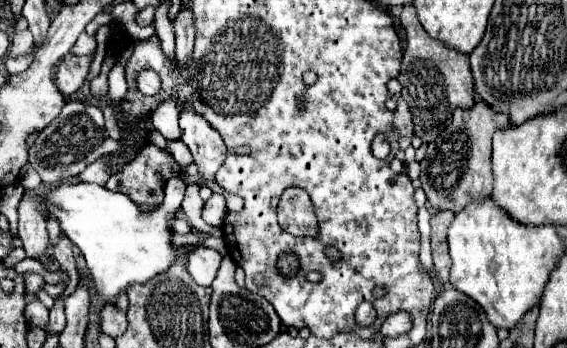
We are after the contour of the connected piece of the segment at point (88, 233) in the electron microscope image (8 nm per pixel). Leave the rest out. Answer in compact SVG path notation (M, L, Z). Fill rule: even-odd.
M180 177L168 179L164 203L150 213L140 211L124 193L112 193L106 187L90 183L62 183L42 195L42 199L48 217L54 217L62 233L80 247L102 303L114 303L118 293L126 291L128 285L146 283L176 261L176 247L170 245L170 223L176 219L184 189L186 183Z

